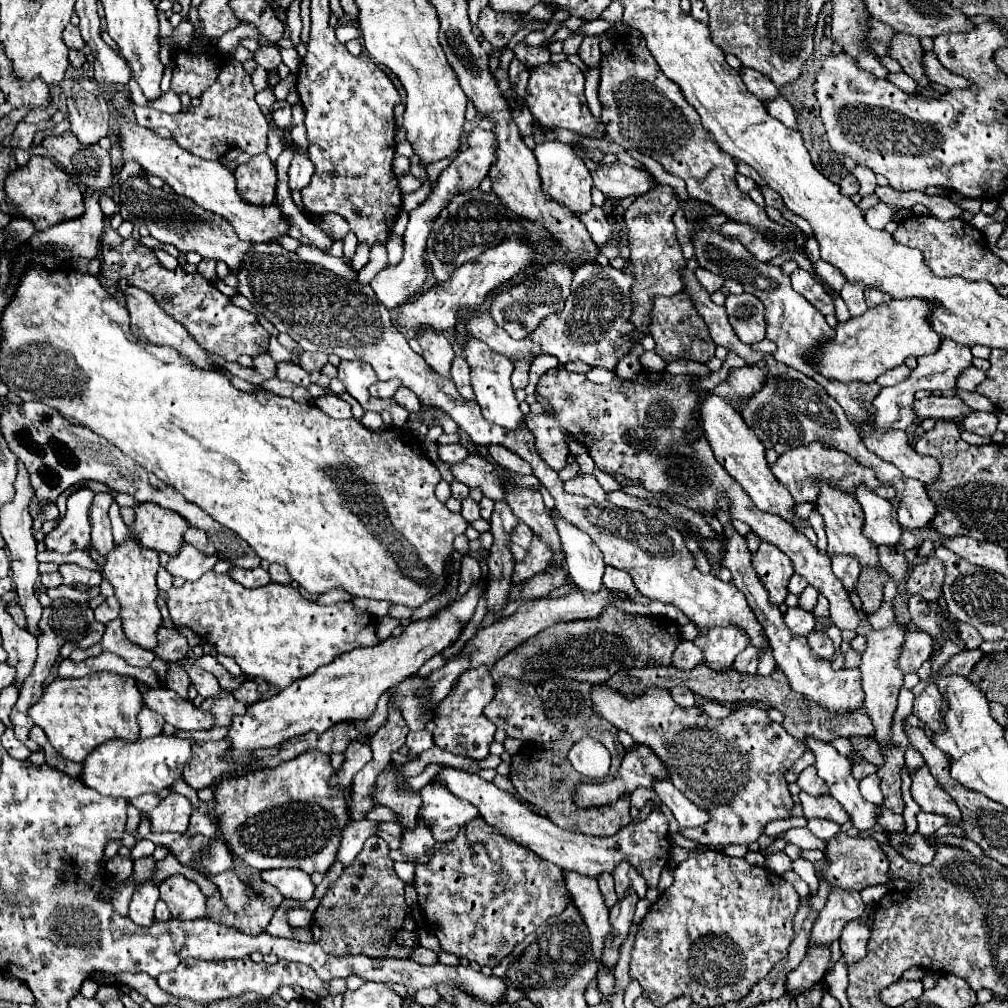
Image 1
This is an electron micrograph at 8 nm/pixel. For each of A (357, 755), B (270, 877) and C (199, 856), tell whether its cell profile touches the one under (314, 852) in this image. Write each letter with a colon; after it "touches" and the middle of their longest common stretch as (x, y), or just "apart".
A: touches (337, 785)
B: touches (286, 867)
C: touches (227, 843)

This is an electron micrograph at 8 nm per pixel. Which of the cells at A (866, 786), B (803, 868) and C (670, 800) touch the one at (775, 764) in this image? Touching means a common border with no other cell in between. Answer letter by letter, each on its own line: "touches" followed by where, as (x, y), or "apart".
A: apart
B: apart
C: touches (693, 803)

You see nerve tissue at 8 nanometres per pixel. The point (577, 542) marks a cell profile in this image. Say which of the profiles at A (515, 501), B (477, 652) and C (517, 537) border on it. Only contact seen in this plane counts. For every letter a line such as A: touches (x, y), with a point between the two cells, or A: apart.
A: touches (559, 538)
B: touches (590, 591)
C: apart

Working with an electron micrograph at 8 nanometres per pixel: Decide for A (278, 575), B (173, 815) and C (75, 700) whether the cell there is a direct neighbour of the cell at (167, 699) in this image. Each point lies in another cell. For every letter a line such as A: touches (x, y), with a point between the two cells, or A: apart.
A: apart
B: apart
C: touches (142, 698)

